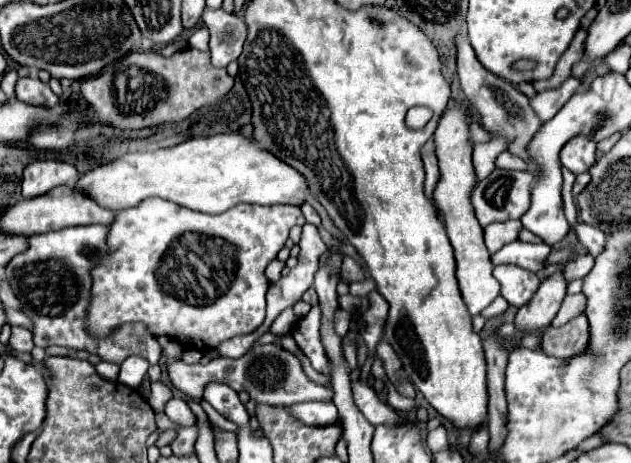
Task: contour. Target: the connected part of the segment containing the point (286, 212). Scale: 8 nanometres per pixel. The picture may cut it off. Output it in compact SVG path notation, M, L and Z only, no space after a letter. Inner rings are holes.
M148 198L148 202L140 202L140 206L134 206L132 210L120 210L120 214L116 214L116 220L110 226L110 234L108 234L110 252L104 258L102 266L92 270L94 284L92 284L92 300L88 306L88 330L92 334L96 334L98 338L104 338L124 322L144 322L154 336L170 336L172 340L176 340L184 348L196 348L196 340L202 340L208 348L212 348L212 346L218 346L220 342L224 342L232 336L250 334L264 322L264 316L266 316L266 290L270 284L264 276L264 270L276 258L276 254L284 248L284 242L288 240L290 228L304 226L304 224L306 224L306 220L302 216L302 210L298 206L284 206L284 204L276 204L276 206L238 204L232 210L222 212L222 214L204 214L204 212L176 206L172 202L164 202L160 198ZM186 254L188 254L188 300L186 300Z

